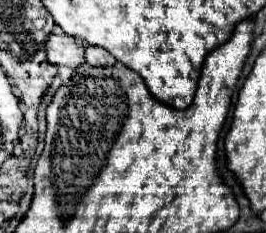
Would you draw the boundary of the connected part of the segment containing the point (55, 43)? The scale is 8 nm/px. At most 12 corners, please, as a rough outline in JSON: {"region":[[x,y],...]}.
{"region":[[51,33],[45,43],[47,61],[79,67],[85,45],[65,33]]}

